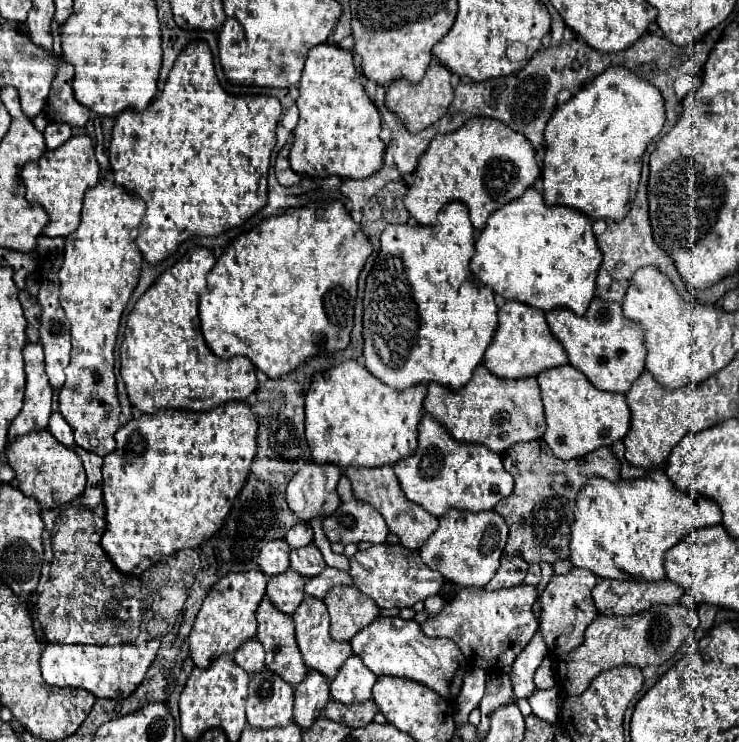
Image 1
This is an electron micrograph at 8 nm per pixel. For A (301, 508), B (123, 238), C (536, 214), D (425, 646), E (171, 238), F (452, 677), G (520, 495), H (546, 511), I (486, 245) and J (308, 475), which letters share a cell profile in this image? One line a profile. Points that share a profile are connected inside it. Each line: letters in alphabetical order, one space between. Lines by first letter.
A J
B
C I
D F
E
G H

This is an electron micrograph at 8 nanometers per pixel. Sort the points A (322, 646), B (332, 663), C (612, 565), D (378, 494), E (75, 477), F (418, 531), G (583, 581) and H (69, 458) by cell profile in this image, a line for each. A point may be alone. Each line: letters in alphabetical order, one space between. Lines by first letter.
A B
C
D F
E H
G

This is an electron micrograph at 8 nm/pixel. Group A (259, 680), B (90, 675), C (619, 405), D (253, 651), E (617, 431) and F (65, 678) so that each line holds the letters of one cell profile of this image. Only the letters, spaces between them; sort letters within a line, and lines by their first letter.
A
B F
C E
D

